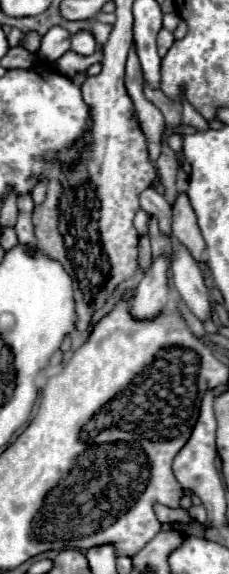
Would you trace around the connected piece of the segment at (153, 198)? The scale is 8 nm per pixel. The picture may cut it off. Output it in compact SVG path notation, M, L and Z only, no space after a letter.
M148 187L148 189L144 189L144 193L140 193L140 207L142 207L146 213L154 215L154 217L160 221L162 233L170 235L172 207L168 205L168 201L166 201L160 193L156 193L156 189Z

